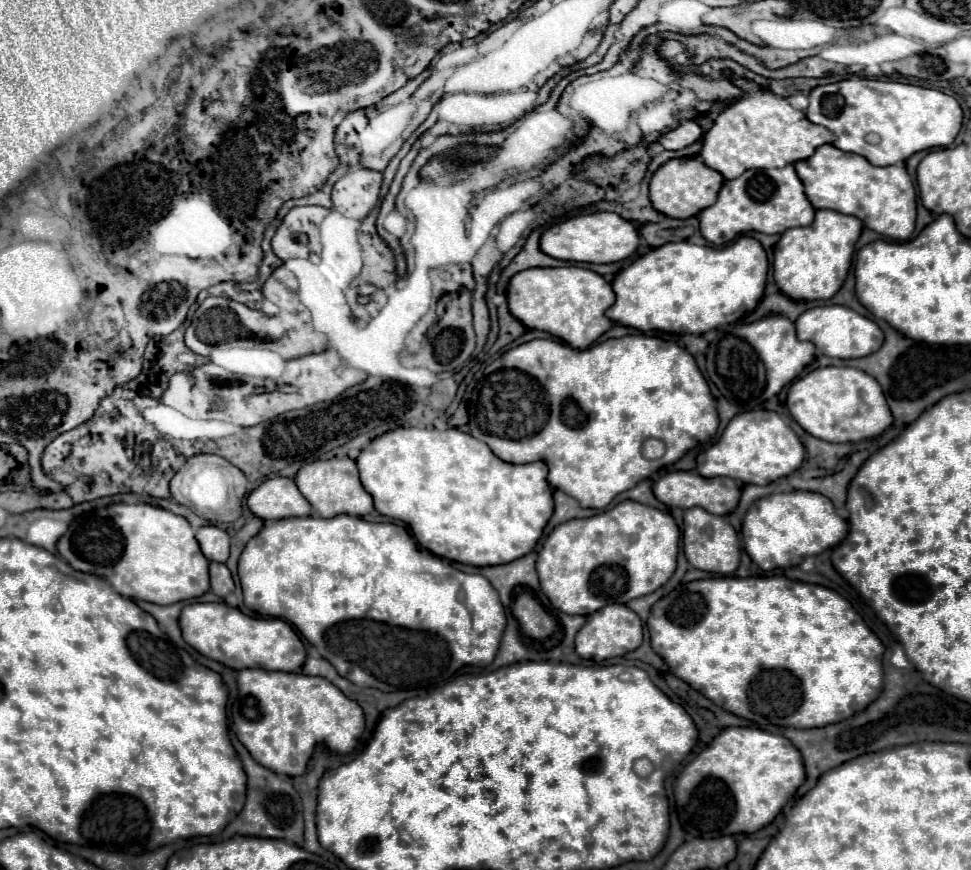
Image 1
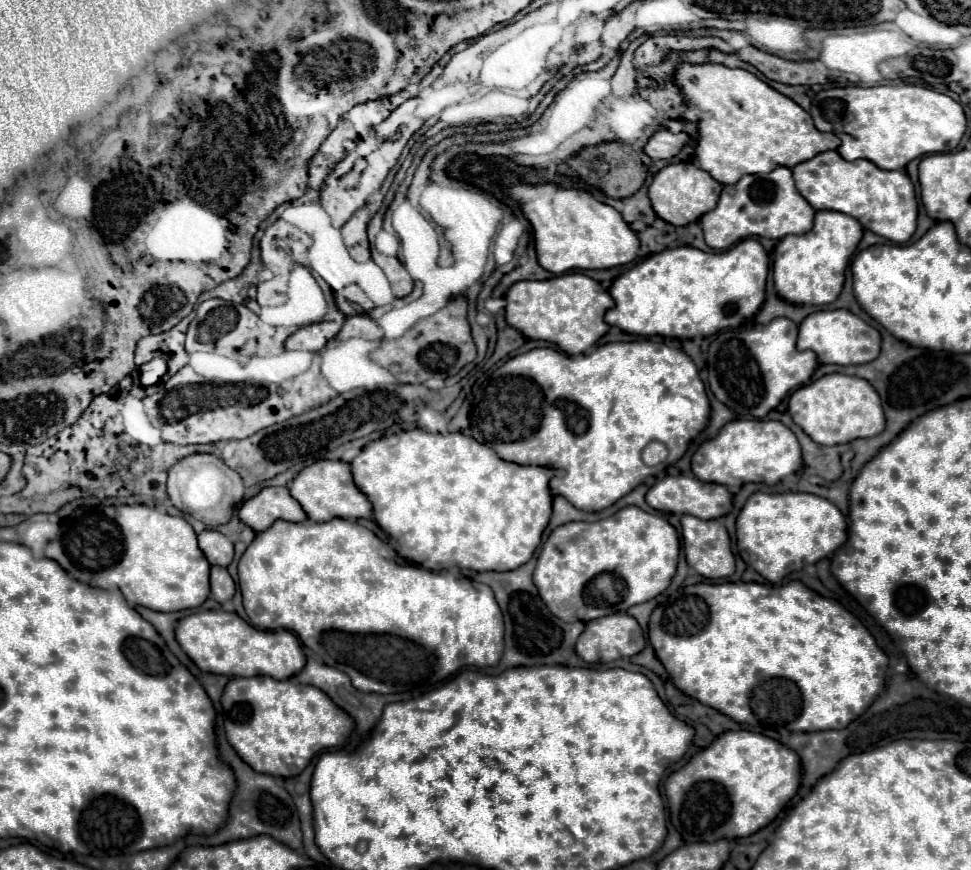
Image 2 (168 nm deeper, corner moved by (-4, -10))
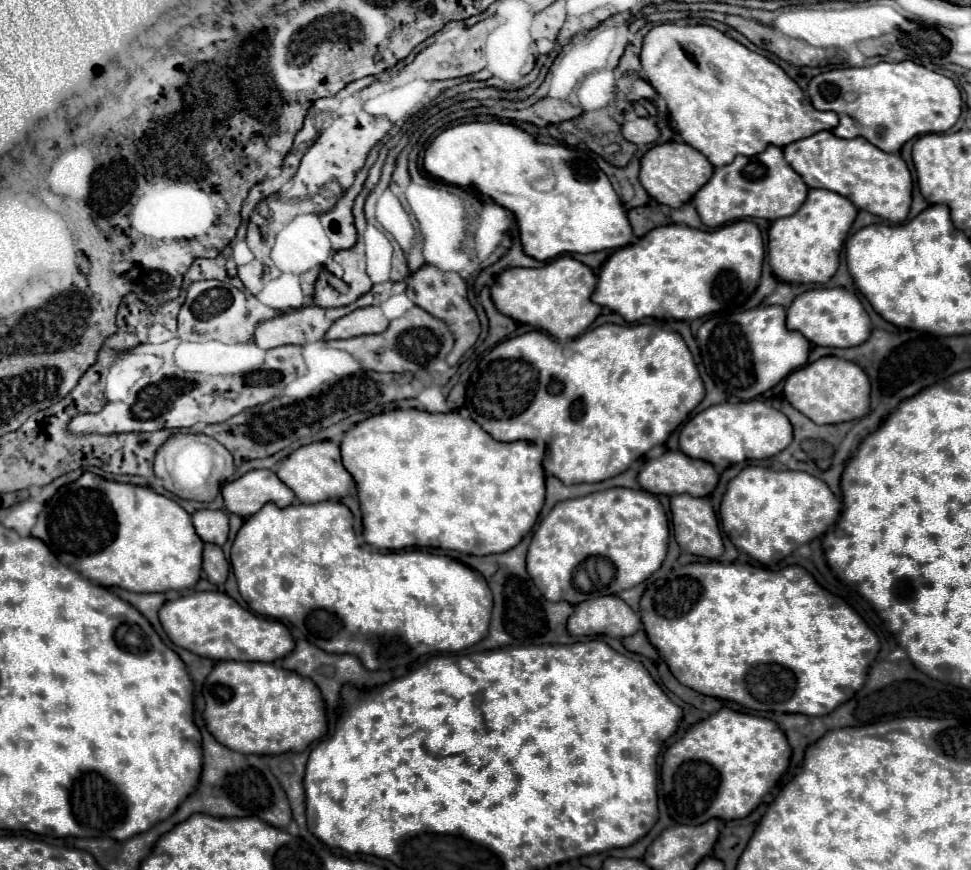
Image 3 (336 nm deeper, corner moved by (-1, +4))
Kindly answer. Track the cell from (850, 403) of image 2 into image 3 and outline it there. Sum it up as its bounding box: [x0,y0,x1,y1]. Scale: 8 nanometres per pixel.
[783,356,871,424]

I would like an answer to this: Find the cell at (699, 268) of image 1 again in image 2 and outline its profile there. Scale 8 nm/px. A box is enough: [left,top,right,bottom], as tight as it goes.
[604,238,768,336]

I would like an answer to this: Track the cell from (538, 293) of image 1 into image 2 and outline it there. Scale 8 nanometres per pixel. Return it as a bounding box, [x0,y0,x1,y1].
[504,272,614,354]

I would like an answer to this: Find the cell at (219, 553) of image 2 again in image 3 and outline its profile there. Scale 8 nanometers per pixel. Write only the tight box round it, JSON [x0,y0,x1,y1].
[193,510,229,546]

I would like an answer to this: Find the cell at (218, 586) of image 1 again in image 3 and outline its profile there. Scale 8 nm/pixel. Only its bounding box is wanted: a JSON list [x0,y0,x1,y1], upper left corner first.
[203,544,229,584]

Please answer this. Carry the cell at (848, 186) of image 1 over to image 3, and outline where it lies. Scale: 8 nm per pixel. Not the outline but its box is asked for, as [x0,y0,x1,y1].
[783,130,913,224]

